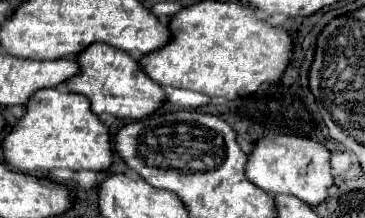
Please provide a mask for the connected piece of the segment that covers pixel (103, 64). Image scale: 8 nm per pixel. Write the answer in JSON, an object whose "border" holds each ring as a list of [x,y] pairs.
{"border":[[[94,42],[76,56],[76,62],[80,66],[80,74],[72,76],[68,82],[64,82],[64,86],[70,92],[84,94],[90,100],[94,114],[106,112],[124,120],[140,120],[152,114],[166,100],[162,86],[150,80],[138,62],[124,50]]]}

